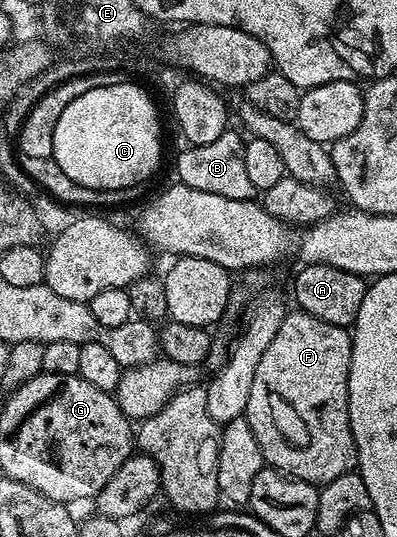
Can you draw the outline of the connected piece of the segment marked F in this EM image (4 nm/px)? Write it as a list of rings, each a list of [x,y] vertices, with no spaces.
[[[300,311],[286,312],[279,331],[275,331],[275,339],[267,343],[267,351],[263,351],[259,367],[255,367],[255,379],[245,408],[245,422],[255,431],[255,443],[259,443],[266,466],[318,487],[356,470],[357,448],[349,426],[347,391],[352,350],[353,338],[346,326],[323,323],[323,319]]]

